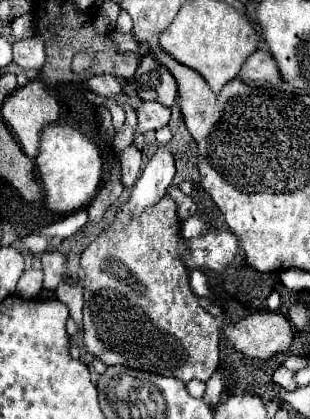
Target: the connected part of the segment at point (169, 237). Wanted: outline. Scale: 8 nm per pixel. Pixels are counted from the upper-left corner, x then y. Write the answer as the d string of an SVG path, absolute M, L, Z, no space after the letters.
M166 194L158 204L144 210L142 216L124 224L122 228L106 228L92 240L80 256L78 282L84 288L84 350L106 366L126 366L160 376L172 376L188 384L190 380L208 382L220 358L220 342L228 342L244 358L270 360L292 344L292 328L286 316L278 312L256 312L240 322L230 322L224 316L210 316L196 300L188 284L188 270L182 264L184 240L180 236L180 220L176 216L176 202Z

